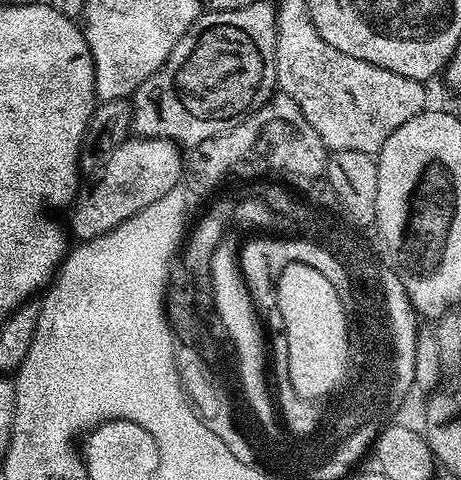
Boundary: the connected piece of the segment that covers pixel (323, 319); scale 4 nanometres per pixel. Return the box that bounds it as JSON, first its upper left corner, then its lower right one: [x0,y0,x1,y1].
[277,264,347,402]

